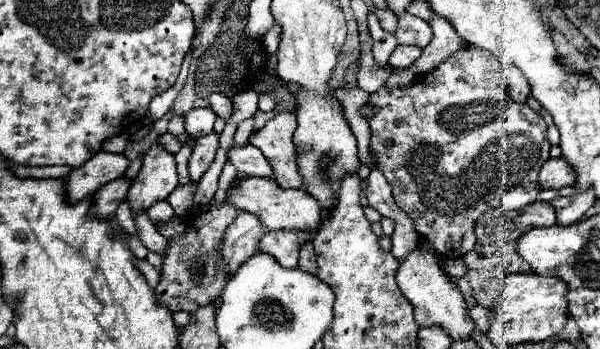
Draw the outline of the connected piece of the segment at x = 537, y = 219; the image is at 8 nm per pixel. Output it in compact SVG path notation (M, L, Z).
M534 202L524 206L520 212L504 212L500 216L490 218L490 214L486 212L478 222L476 222L476 248L468 254L464 254L464 262L466 262L466 278L472 284L474 290L474 298L480 306L484 308L492 308L496 298L502 294L504 277L512 272L532 272L532 268L528 266L528 262L520 260L518 252L516 252L516 240L526 232L532 230L534 226L556 226L556 214L554 208L550 208L550 204L546 202Z

